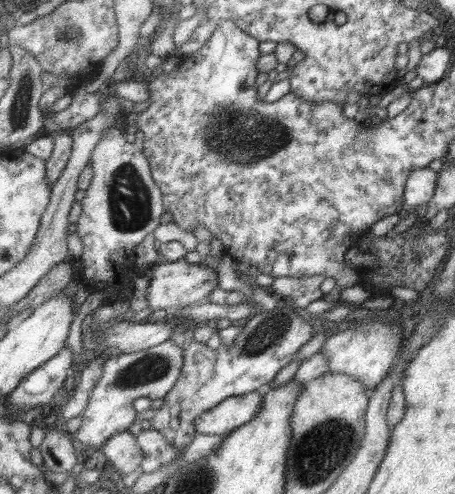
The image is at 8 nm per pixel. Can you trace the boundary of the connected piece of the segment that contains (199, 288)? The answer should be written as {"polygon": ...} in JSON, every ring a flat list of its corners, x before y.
{"polygon":[[184,259,174,262,160,262,151,272,146,288,147,307,151,310,165,310,170,313,185,308,188,304,207,300,208,293,217,287,217,274,214,269,199,263,188,263]]}

